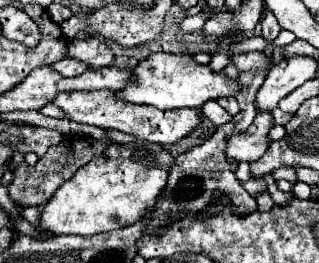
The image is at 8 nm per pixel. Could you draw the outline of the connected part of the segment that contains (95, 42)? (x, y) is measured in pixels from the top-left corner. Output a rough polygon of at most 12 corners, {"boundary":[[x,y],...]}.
{"boundary":[[75,38],[69,58],[93,68],[111,66],[115,54],[103,40]]}

